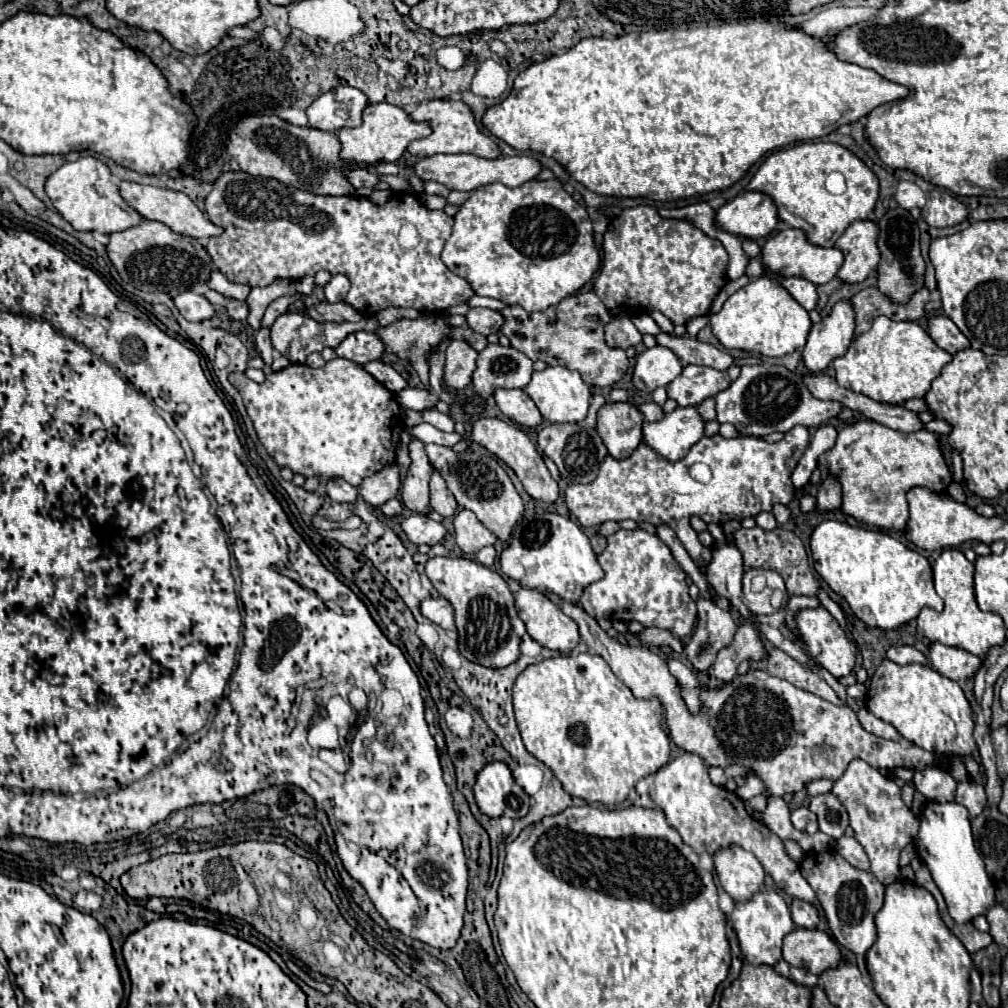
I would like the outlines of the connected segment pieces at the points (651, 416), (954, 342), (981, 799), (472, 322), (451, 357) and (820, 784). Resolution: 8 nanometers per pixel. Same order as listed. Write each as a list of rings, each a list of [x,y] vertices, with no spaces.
[[[655,402],[641,404],[641,406],[639,406],[639,410],[643,412],[643,416],[645,416],[645,420],[647,420],[647,422],[659,422],[659,420],[665,416],[663,408],[661,408],[659,404],[655,404]]]
[[[935,316],[929,320],[929,336],[939,348],[947,350],[949,354],[957,354],[969,348],[969,340],[955,326],[955,322],[949,320],[947,316]]]
[[[965,780],[957,784],[957,794],[955,794],[955,802],[965,806],[969,810],[971,816],[979,816],[985,808],[985,788],[973,780]]]
[[[471,308],[467,312],[467,322],[475,332],[489,336],[493,332],[501,332],[505,324],[505,316],[491,308]]]
[[[453,340],[447,348],[445,364],[445,386],[449,390],[463,390],[471,382],[471,372],[475,370],[477,350],[465,340]]]
[[[817,778],[817,780],[813,780],[809,786],[807,786],[807,792],[811,794],[811,796],[817,796],[817,794],[827,794],[827,792],[831,792],[831,788],[833,788],[833,780],[829,780],[829,778]]]

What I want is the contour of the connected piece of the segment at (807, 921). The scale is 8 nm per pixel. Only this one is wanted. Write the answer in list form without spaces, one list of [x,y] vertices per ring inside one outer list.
[[[793,898],[793,902],[791,902],[789,908],[791,908],[793,922],[799,928],[815,928],[819,924],[819,912],[817,912],[817,908],[811,902]]]

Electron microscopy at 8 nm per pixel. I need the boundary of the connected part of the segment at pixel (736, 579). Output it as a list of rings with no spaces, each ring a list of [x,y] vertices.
[[[709,524],[713,536],[711,562],[707,566],[707,580],[715,592],[727,598],[743,618],[751,618],[749,608],[741,600],[741,576],[743,576],[743,554],[735,542],[729,542],[721,524]]]

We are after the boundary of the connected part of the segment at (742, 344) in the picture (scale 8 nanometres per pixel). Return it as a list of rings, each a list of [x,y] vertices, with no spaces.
[[[759,276],[727,298],[721,312],[711,316],[711,328],[727,350],[735,348],[763,356],[783,356],[805,346],[811,320],[809,312],[777,280]]]

